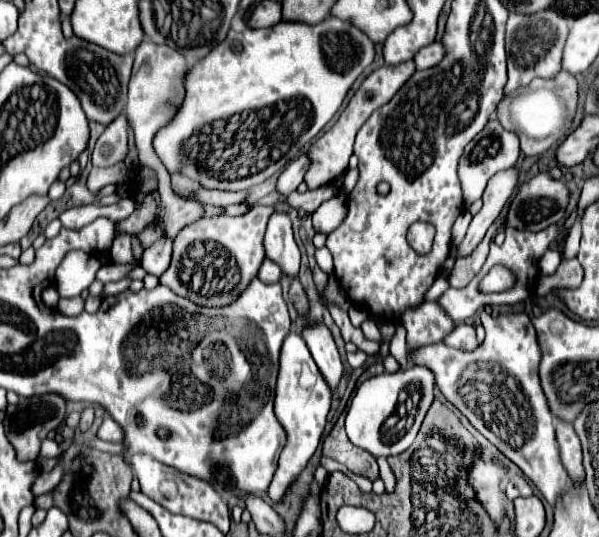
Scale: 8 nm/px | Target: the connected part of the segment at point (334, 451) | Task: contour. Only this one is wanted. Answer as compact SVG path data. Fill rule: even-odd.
M337 423L333 427L333 431L325 437L325 441L323 441L323 455L331 457L331 459L335 459L339 463L343 463L355 475L367 477L369 481L379 479L379 469L377 469L375 457L371 453L355 447L347 439L341 423Z

